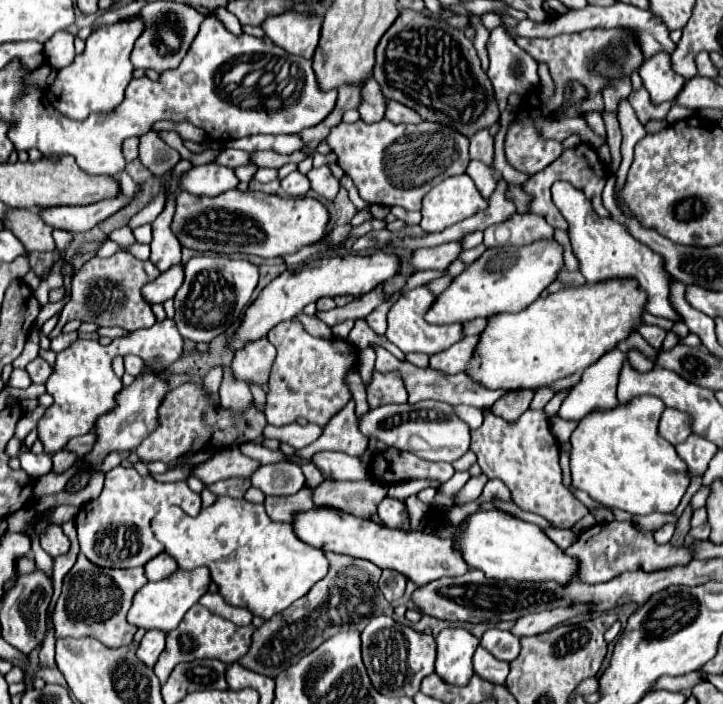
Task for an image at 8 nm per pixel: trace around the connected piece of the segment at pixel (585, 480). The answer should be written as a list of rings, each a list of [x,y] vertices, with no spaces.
[[[645,395],[615,409],[583,417],[569,439],[573,487],[587,491],[607,507],[617,507],[633,515],[675,511],[689,487],[689,477],[675,447],[657,431],[663,409],[665,403],[661,399]]]

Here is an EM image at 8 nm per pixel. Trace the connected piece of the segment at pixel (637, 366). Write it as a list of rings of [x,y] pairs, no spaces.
[[[629,351],[627,359],[629,359],[629,365],[637,373],[649,373],[653,369],[653,363],[649,363],[649,359],[645,359],[645,355],[637,355],[637,351]]]

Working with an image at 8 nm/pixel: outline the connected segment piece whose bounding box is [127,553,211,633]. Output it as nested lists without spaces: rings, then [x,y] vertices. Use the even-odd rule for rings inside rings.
[[[165,553],[153,557],[145,565],[145,577],[147,577],[147,581],[157,581],[157,583],[147,583],[135,593],[133,605],[127,613],[127,621],[145,631],[157,629],[157,631],[165,631],[165,633],[173,631],[181,623],[187,609],[199,601],[199,597],[207,591],[207,587],[211,583],[211,575],[209,575],[207,567],[197,567],[193,571],[177,571],[177,565]]]

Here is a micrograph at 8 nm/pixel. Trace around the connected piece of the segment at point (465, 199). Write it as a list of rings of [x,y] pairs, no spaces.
[[[467,173],[449,177],[423,197],[421,227],[427,233],[437,233],[475,215],[477,211],[483,211],[485,207],[485,197],[477,191]]]

